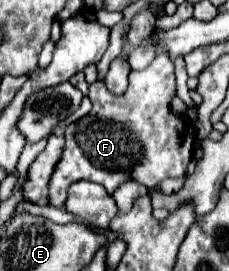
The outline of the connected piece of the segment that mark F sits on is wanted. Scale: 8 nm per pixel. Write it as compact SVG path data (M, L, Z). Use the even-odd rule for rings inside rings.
M158 54L152 60L152 64L146 66L144 70L132 70L130 86L128 86L126 94L122 94L122 96L112 94L98 80L94 84L90 84L88 98L92 100L92 110L88 116L66 126L64 152L50 178L50 206L62 208L66 202L66 196L68 196L68 186L78 180L90 180L90 182L102 184L110 194L114 194L118 184L122 184L128 178L134 178L134 180L142 182L144 186L152 188L158 182L162 182L164 178L184 176L188 162L192 160L196 134L192 138L192 126L190 126L188 118L180 118L170 112L170 100L174 98L174 94L176 94L174 62L164 54Z

